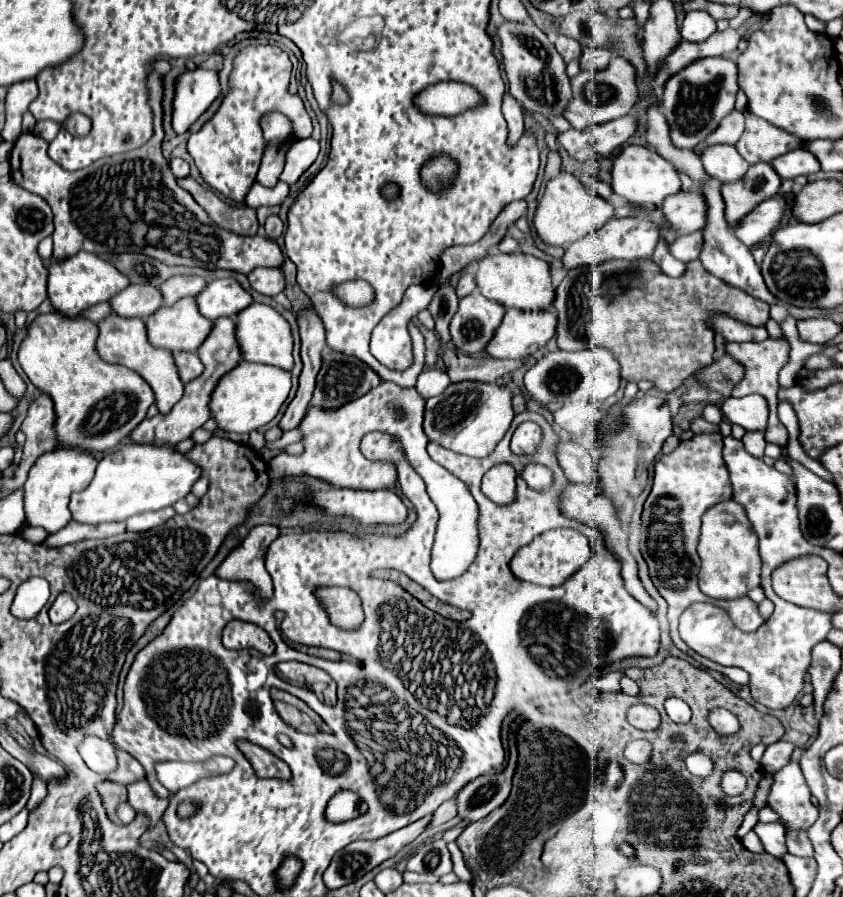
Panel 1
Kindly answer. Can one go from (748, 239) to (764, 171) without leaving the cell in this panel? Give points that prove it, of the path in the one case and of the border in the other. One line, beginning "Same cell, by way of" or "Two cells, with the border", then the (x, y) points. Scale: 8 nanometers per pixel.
Two cells, with the border (734, 229), (743, 222), (743, 218), (747, 218), (752, 211), (755, 211), (760, 203), (781, 193)

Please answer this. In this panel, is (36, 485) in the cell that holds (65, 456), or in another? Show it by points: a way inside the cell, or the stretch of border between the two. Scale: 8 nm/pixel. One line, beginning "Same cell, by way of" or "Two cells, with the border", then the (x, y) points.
Same cell, by way of (51, 470)

